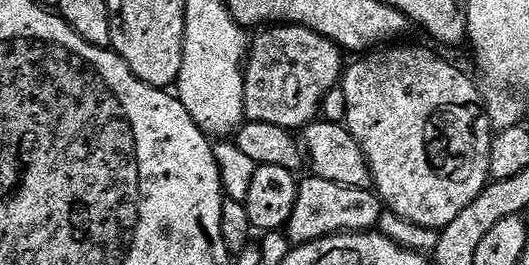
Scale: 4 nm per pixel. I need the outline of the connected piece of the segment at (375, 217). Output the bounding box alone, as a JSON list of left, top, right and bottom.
[283,175,383,246]

